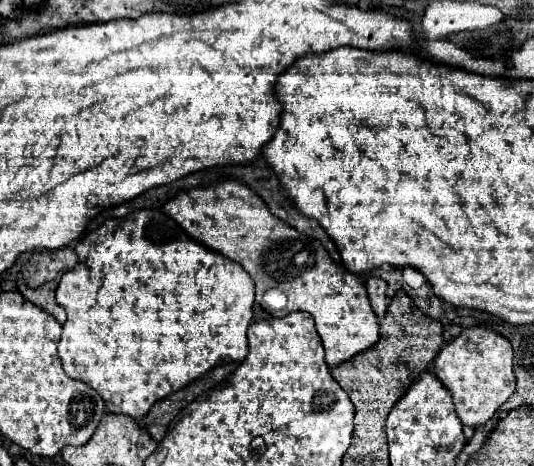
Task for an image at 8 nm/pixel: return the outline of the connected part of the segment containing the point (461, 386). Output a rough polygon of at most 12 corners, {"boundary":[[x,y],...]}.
{"boundary":[[463,329],[431,371],[459,421],[487,423],[515,391],[511,343]]}

